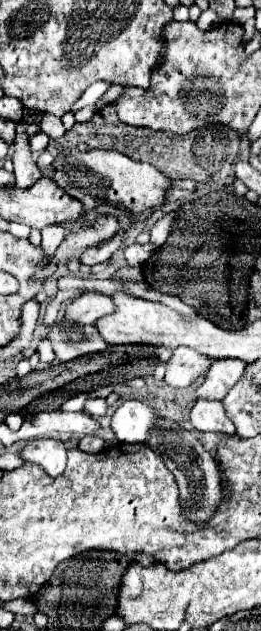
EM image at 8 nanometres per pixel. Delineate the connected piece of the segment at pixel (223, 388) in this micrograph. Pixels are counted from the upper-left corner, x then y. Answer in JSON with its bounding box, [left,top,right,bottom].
[196,359,244,401]

